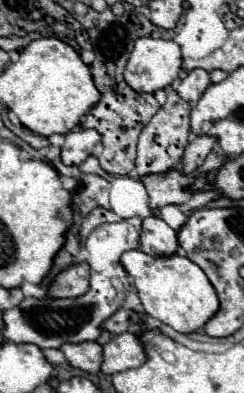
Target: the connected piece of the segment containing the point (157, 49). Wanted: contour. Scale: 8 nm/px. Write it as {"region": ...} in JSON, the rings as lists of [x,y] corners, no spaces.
{"region":[[[141,37],[125,67],[125,81],[137,93],[155,93],[173,85],[181,73],[181,47],[167,39]]]}

